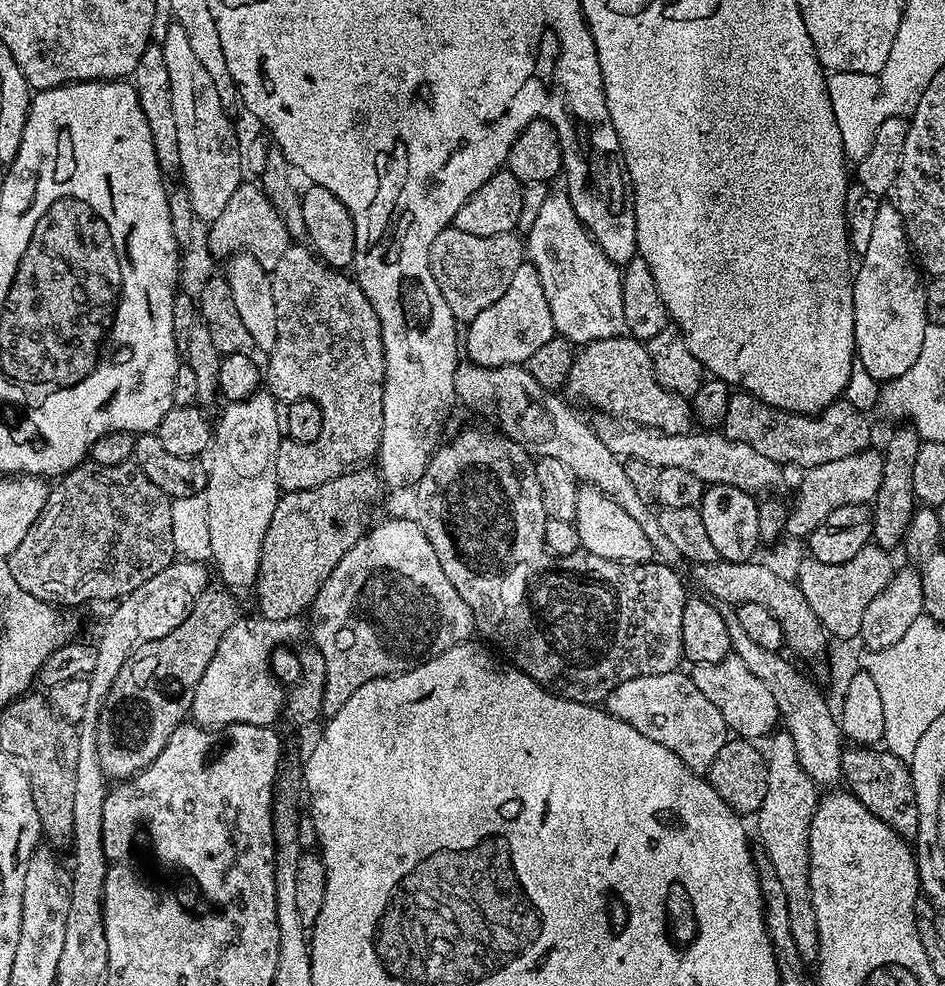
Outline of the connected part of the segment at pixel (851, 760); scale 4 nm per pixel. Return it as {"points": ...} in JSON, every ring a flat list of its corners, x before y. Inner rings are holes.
{"points":[[848,746,842,758,843,783,870,814,882,818,905,840,915,841,918,834,918,798,914,794,912,769,903,760,880,746]]}

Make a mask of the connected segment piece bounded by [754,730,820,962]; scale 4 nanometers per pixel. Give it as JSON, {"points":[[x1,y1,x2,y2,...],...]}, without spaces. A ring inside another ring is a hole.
{"points":[[787,730,777,731,768,742,768,785,766,798,762,798,762,806,754,816,756,832,764,843,761,844,763,852,774,866,774,874,778,874,778,882,782,882,786,907,790,910,790,931,794,934,794,946,798,948,798,954,804,961,812,962,815,961,816,947,820,943,818,920,814,918,808,885,808,835,810,822,816,813,818,786,800,765,798,750,794,748,794,742]]}

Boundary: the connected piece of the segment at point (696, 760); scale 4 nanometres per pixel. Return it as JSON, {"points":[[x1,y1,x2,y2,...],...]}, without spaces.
{"points":[[684,670,630,678,630,682,614,686,607,698,606,710,626,722,626,726,634,726,638,734,646,734,646,738,658,742,658,746,666,746,666,750,678,754,688,771,697,774,707,774,710,762,714,762,718,750,730,739,726,718,722,718]]}

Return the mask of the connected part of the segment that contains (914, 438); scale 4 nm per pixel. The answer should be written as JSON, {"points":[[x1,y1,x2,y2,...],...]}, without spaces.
{"points":[[896,426,882,447,882,486,878,486,876,499,870,505,872,520,872,537,876,547,885,550,900,548,904,536,915,514,918,501,914,494,914,461,922,441,916,429,911,426]]}

